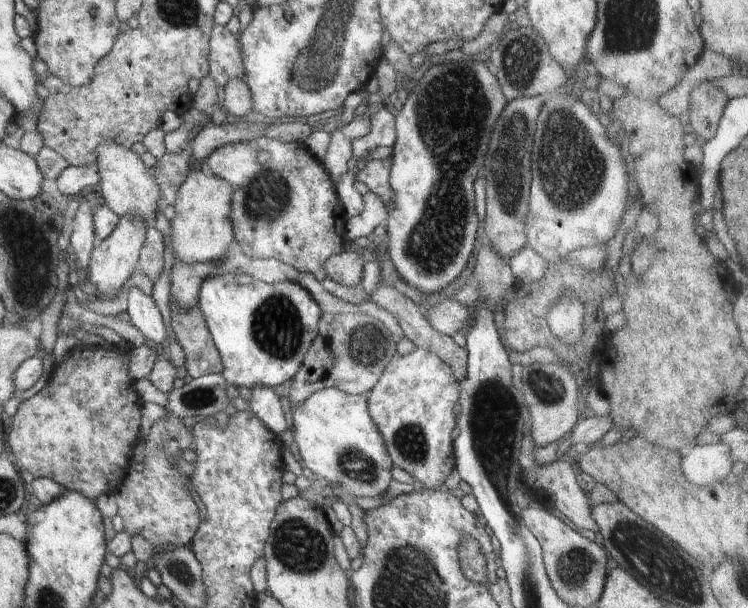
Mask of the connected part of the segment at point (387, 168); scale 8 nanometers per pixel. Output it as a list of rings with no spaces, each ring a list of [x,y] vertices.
[[[392,159],[366,161],[365,168],[359,173],[359,180],[362,180],[370,192],[378,195],[387,209],[393,205],[393,194],[390,186],[389,176],[391,173]]]

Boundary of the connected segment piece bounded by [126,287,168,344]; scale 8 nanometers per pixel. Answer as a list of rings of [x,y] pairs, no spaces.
[[[132,287],[128,290],[126,312],[130,316],[131,324],[136,326],[146,339],[161,344],[164,338],[168,336],[164,320],[154,299],[138,287]]]

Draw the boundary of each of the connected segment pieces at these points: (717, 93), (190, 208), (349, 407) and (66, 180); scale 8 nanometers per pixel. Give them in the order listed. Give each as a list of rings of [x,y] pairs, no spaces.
[[[703,81],[691,92],[689,98],[689,119],[700,143],[706,143],[716,136],[720,117],[725,109],[729,97],[718,87],[712,86],[712,82]]]
[[[190,169],[181,182],[173,204],[175,216],[171,220],[174,259],[205,263],[226,258],[230,243],[235,239],[231,221],[233,186],[223,178],[202,169]]]
[[[326,387],[290,409],[288,419],[300,452],[297,458],[302,466],[310,468],[315,478],[324,479],[326,485],[335,489],[335,494],[370,498],[385,493],[393,479],[390,474],[393,460],[370,416],[366,395],[351,395]]]
[[[95,162],[84,167],[68,165],[55,181],[57,189],[61,192],[61,196],[69,200],[80,196],[80,192],[86,186],[90,186],[90,184],[96,186],[100,182]]]

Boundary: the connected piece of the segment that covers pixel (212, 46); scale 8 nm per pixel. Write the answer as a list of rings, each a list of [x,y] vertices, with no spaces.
[[[214,25],[209,38],[209,74],[222,91],[233,78],[243,78],[245,66],[237,36],[225,26]]]

